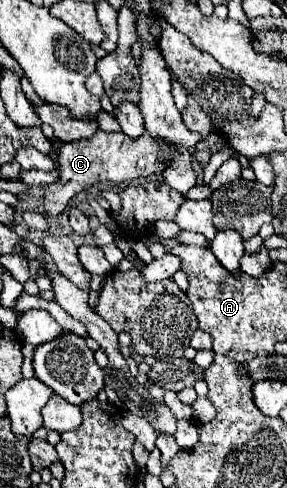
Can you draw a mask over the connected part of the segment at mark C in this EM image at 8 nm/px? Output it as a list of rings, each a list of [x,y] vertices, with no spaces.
[[[98,130],[90,140],[78,140],[64,144],[56,156],[56,172],[58,178],[44,188],[42,202],[44,202],[44,214],[46,216],[60,216],[66,206],[76,198],[78,192],[98,184],[98,182],[128,182],[136,178],[148,178],[152,174],[162,172],[162,164],[158,164],[158,150],[160,146],[150,138],[148,132],[144,132],[138,140],[130,140],[124,136],[124,132],[118,134],[106,134]]]

